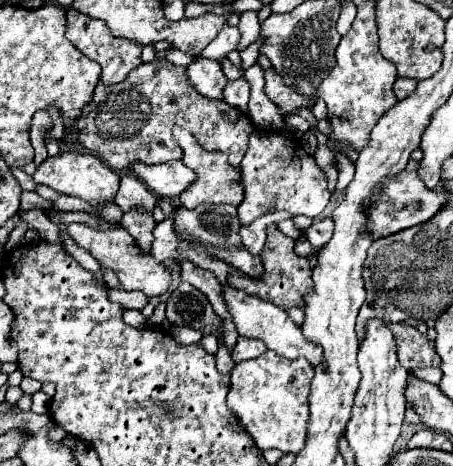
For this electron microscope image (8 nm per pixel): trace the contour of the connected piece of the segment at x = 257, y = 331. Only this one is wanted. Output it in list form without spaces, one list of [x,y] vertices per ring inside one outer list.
[[[222,283],[222,299],[224,299],[228,313],[232,315],[232,321],[236,323],[236,329],[240,335],[262,339],[268,349],[276,351],[278,355],[282,355],[286,359],[306,357],[312,365],[316,365],[316,361],[320,361],[320,349],[316,349],[316,345],[312,345],[310,341],[304,341],[300,327],[284,313],[284,309],[280,309],[268,301],[260,301],[258,297],[252,297],[240,289],[234,289],[230,283]]]

